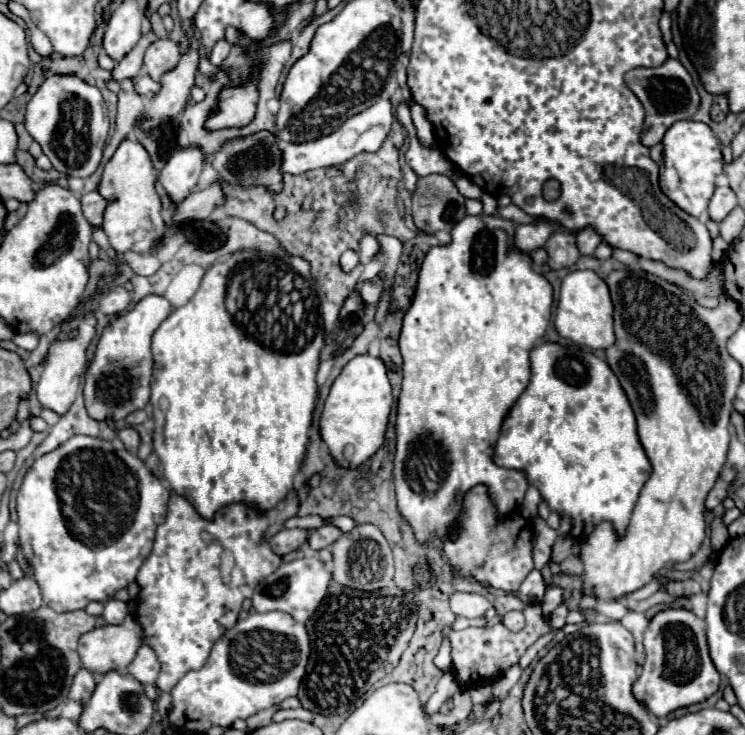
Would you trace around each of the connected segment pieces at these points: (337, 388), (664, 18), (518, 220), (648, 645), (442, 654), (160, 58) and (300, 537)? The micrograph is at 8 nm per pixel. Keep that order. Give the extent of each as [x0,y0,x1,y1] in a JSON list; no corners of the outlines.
[[320,354,392,468],[659,12,672,44],[497,204,540,224],[632,608,720,718],[434,642,452,672],[144,38,182,80],[270,528,306,556]]

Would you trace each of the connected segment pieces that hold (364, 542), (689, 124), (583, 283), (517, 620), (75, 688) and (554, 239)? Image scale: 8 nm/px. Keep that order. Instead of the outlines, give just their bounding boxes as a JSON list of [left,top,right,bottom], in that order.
[[332,524,394,592],[662,120,724,218],[554,270,614,348],[502,610,524,632],[70,668,96,702],[546,232,580,270]]

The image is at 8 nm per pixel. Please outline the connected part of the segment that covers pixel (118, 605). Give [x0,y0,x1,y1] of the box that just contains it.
[104,598,128,624]

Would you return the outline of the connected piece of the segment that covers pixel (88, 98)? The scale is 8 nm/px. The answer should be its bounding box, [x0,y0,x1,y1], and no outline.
[24,74,110,178]

